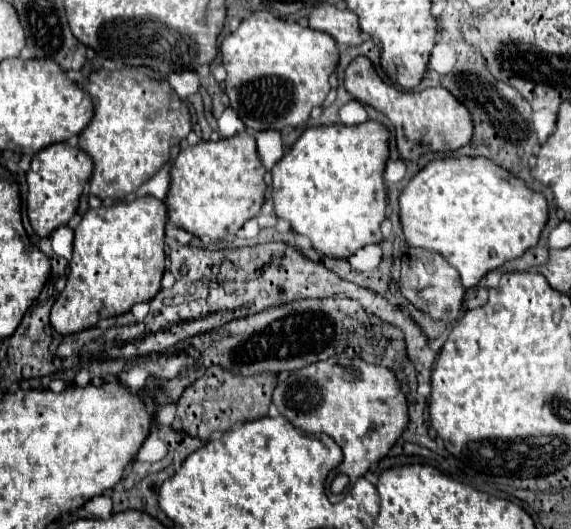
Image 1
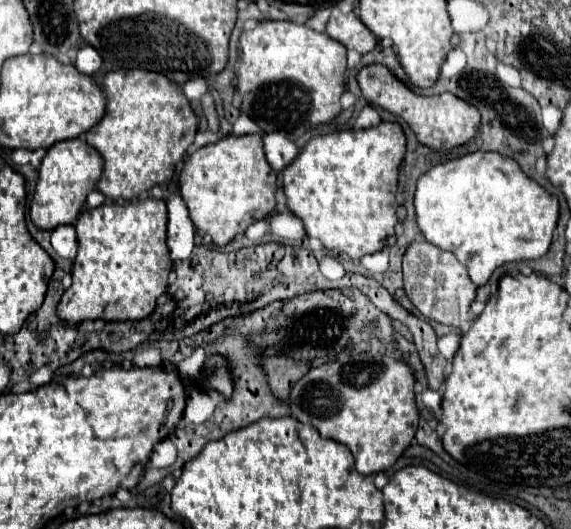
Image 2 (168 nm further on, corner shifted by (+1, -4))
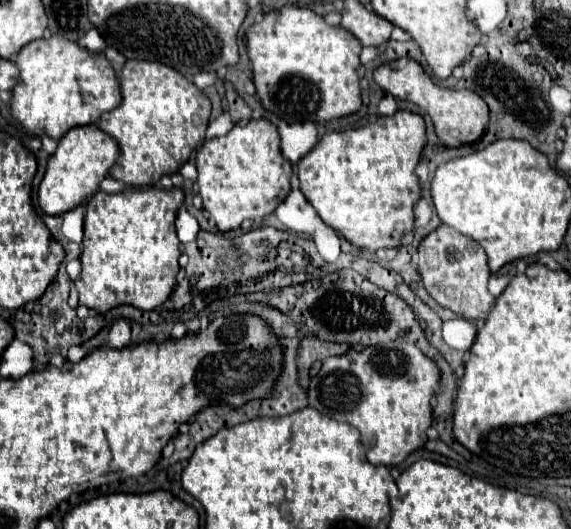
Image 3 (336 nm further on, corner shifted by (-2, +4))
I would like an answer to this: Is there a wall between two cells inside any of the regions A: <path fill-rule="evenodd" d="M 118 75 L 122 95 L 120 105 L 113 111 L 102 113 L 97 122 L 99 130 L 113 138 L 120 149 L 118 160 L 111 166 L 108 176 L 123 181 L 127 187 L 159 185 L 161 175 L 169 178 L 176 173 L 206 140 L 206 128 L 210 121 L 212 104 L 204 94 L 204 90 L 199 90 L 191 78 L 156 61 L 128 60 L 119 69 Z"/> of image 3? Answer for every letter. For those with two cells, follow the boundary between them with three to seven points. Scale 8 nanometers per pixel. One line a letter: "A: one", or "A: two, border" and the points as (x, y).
A: one

